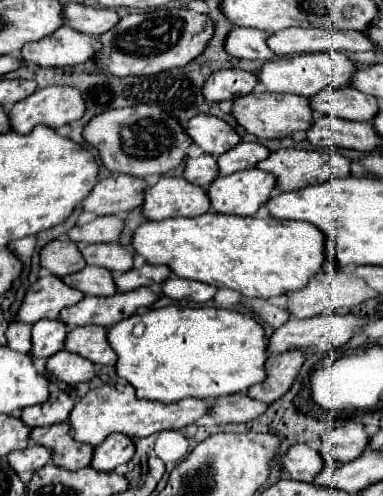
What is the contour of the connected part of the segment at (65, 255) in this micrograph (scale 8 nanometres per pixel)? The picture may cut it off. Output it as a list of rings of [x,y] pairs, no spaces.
[[[54,239],[40,251],[40,265],[58,277],[66,277],[84,269],[86,261],[74,241]]]

